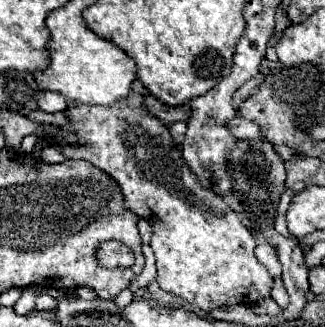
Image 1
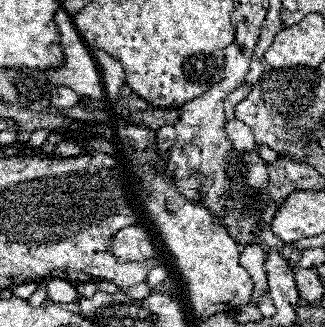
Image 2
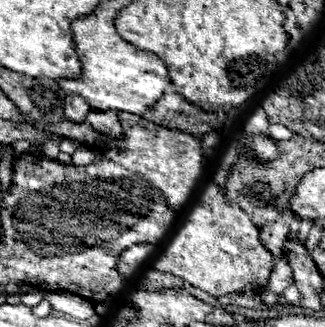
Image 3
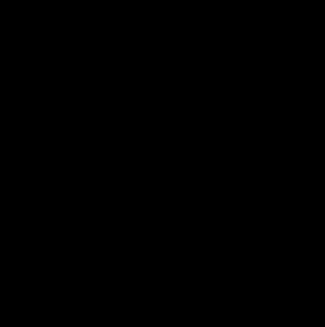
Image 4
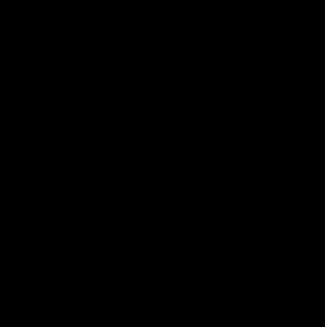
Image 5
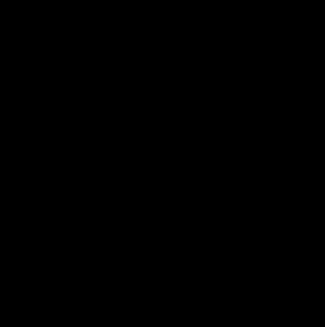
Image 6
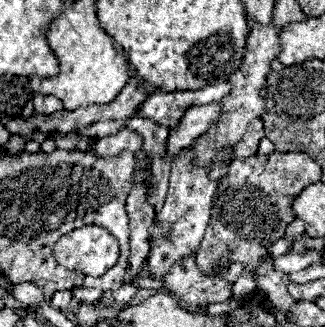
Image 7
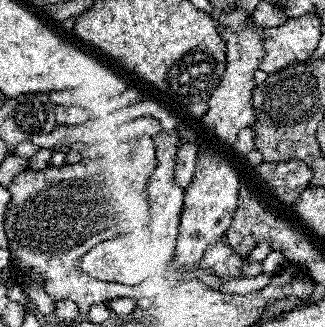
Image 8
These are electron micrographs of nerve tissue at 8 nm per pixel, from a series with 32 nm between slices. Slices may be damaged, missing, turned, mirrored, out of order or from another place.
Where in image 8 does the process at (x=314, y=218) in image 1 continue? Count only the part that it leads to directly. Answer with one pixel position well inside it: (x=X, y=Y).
(x=318, y=210)

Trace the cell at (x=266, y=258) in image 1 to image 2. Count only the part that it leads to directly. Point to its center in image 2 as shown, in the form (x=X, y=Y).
(x=252, y=260)

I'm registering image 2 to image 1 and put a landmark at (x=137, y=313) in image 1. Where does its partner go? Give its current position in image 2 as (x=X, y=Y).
(x=158, y=303)

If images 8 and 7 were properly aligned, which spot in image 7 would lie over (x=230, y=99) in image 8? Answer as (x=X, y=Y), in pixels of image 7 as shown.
(x=246, y=85)

